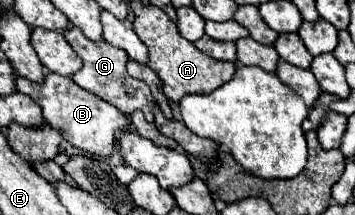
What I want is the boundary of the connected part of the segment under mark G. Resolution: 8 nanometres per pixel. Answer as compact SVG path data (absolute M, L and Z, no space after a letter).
M75 25L67 27L63 35L65 35L67 43L73 47L73 51L83 59L81 71L77 71L77 73L71 75L71 79L73 79L79 87L83 87L85 91L89 91L89 93L101 97L103 101L107 101L107 103L111 103L111 105L115 105L123 115L131 115L133 111L141 109L141 111L145 113L145 119L147 119L147 121L153 121L153 111L151 111L153 99L151 99L151 91L149 91L149 87L147 87L143 81L133 79L133 77L127 73L127 69L125 69L127 53L125 53L123 49L119 49L119 47L107 43L107 41L91 41L91 39L87 39L87 37L81 33L81 29L75 27Z

